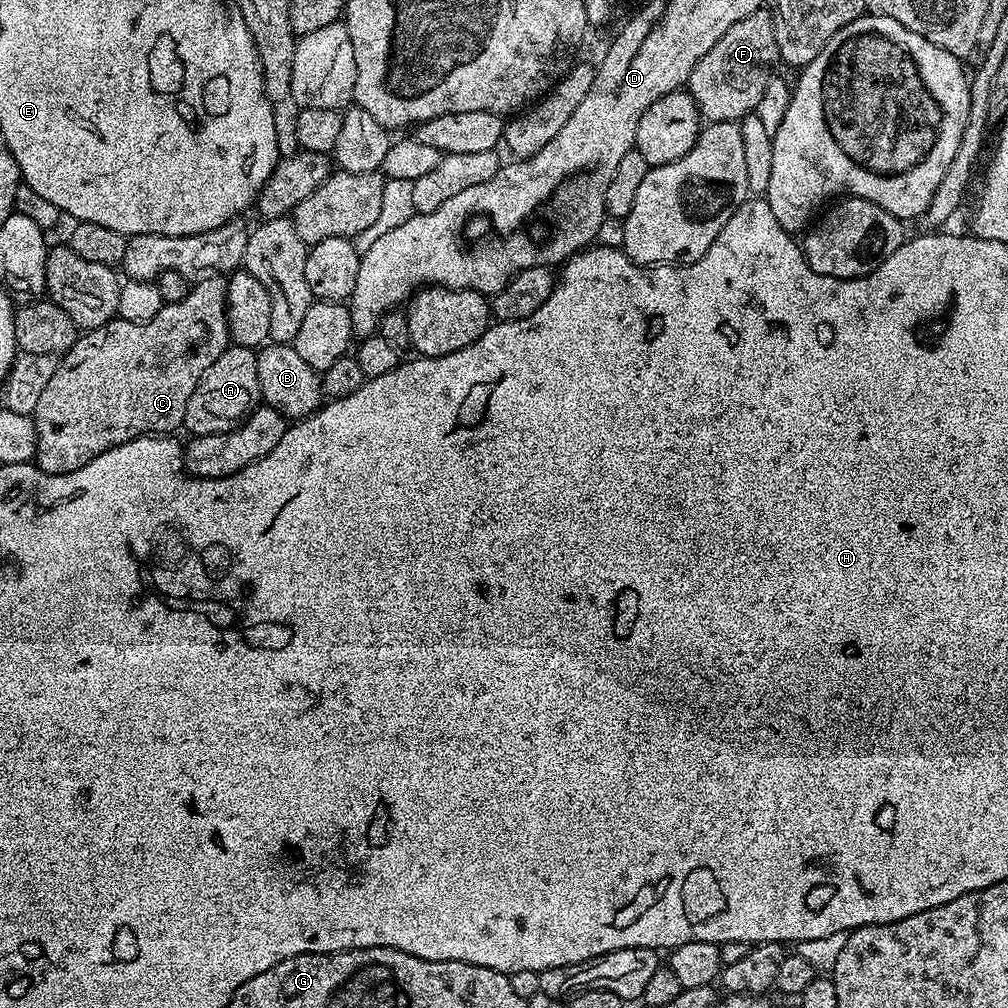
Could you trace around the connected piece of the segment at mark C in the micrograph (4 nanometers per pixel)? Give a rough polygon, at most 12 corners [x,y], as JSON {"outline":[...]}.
{"outline":[[223,275],[60,356],[37,468],[172,434],[230,346]]}

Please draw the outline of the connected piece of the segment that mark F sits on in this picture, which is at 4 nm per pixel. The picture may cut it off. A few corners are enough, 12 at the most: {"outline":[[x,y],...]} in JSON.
{"outline":[[772,17],[734,22],[686,90],[708,122],[755,113],[777,63]]}

